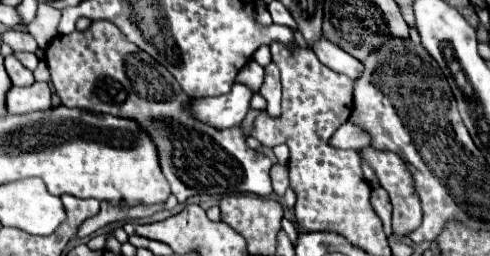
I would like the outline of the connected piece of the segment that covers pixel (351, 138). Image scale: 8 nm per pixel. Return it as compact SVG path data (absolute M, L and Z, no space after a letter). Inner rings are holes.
M346 121L330 139L330 145L336 149L354 149L360 151L364 147L370 145L370 137L368 133L364 133L360 127L352 125L350 121Z

